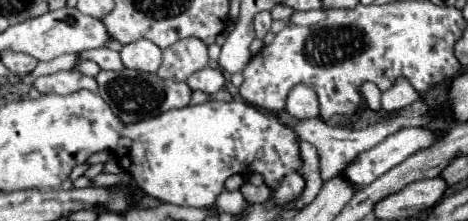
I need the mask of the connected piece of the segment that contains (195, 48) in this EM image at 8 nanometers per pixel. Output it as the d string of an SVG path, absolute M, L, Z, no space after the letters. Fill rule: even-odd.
M197 37L179 39L177 43L173 43L163 51L163 63L157 75L161 79L185 81L195 71L207 67L207 61L209 55L207 55L207 45L203 41L199 41Z

